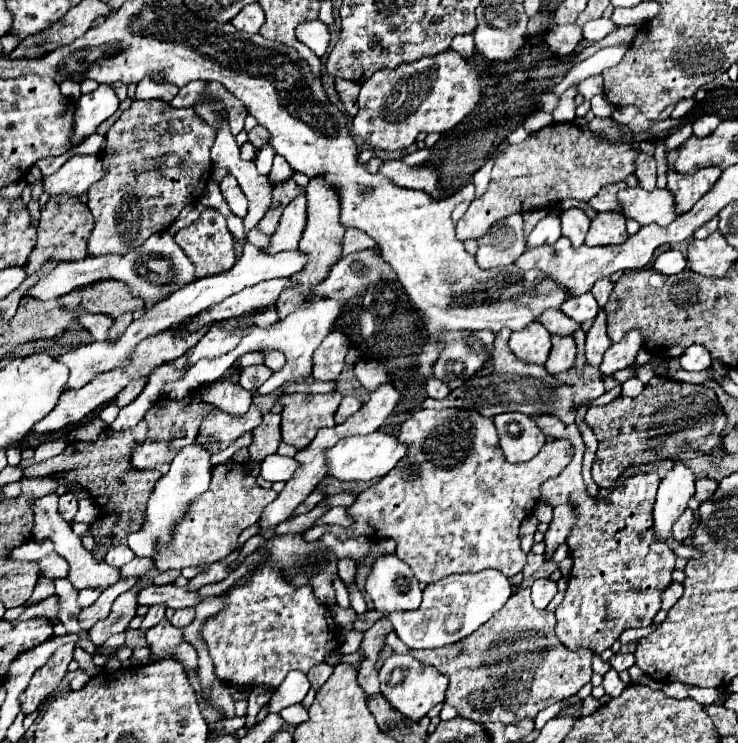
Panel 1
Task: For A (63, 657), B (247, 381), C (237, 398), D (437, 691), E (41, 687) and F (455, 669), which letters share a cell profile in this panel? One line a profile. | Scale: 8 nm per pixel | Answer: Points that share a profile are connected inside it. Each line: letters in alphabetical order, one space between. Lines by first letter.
A E
B
C
D
F

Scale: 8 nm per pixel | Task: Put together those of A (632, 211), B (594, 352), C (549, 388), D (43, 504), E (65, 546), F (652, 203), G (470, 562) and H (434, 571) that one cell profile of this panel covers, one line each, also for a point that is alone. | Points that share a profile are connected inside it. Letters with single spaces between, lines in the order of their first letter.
A F
B
C
D E
G H

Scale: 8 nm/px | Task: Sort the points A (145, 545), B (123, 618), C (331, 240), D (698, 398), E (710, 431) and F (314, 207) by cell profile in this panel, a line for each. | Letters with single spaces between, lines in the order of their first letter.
A
B
C F
D E

